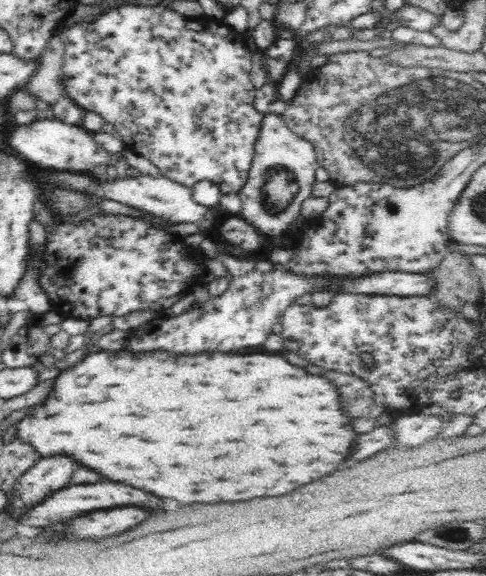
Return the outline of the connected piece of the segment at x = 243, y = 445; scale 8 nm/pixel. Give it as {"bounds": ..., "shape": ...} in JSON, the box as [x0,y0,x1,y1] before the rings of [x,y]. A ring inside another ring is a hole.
{"bounds":[16,348,356,503],"shape":[[[98,348],[89,349],[89,351],[98,351],[98,353],[90,353],[88,357],[78,356],[76,359],[82,359],[82,361],[56,377],[56,383],[48,399],[40,407],[34,407],[16,425],[18,437],[24,443],[32,445],[42,457],[68,455],[76,459],[80,465],[90,467],[98,471],[100,475],[106,475],[106,479],[110,481],[126,483],[136,489],[150,491],[154,495],[162,495],[162,499],[178,499],[178,503],[238,503],[252,497],[284,495],[304,483],[324,477],[326,473],[338,469],[338,465],[342,465],[348,459],[350,447],[354,445],[356,433],[348,425],[346,415],[340,411],[336,387],[320,375],[308,375],[304,369],[290,365],[280,355],[262,355],[262,353],[256,353],[256,355],[224,355],[224,353],[168,355],[168,351],[112,353],[112,351],[100,351]]]}

